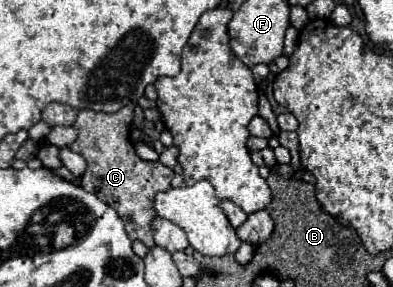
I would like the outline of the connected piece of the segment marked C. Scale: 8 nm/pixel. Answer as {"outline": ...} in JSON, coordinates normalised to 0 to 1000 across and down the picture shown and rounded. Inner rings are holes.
{"outline":[[[318,366],[298,394],[247,394],[232,380],[206,380],[186,443],[196,449],[196,491],[181,505],[191,533],[221,554],[221,589],[206,610],[206,652],[226,672],[242,672],[288,721],[318,777],[323,819],[333,840],[354,833],[374,861],[394,861],[384,770],[394,763],[389,693],[405,666],[425,666],[435,652],[440,589],[420,582],[405,561],[364,561],[333,498],[328,436],[338,422],[338,366]]]}

